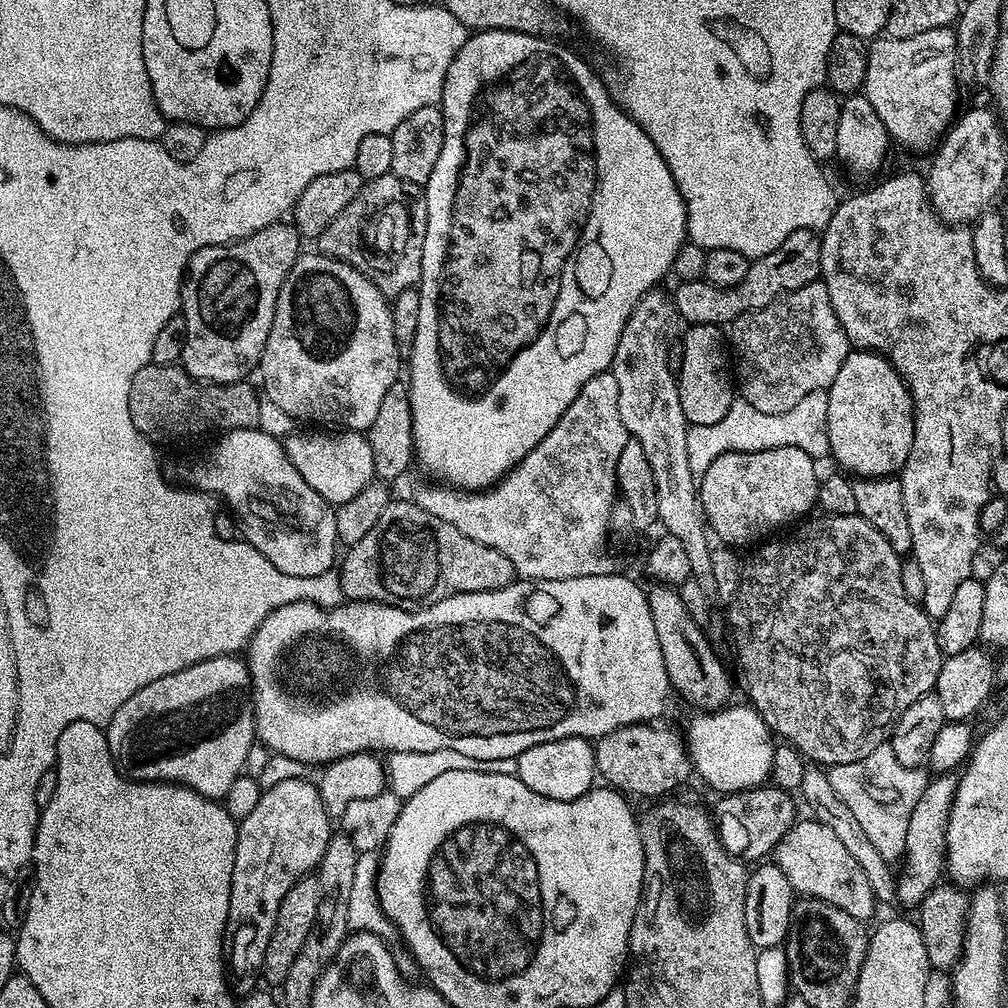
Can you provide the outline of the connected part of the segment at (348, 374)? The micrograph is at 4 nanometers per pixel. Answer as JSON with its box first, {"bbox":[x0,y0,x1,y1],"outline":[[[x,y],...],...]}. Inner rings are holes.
{"bbox":[258,250,402,433],"outline":[[[319,250],[311,251],[305,251],[294,262],[294,266],[290,266],[290,274],[286,274],[282,290],[278,290],[278,306],[274,306],[274,322],[270,326],[270,334],[266,338],[266,346],[262,350],[258,365],[258,376],[260,372],[260,380],[264,383],[262,392],[267,400],[274,402],[274,406],[286,410],[286,414],[290,414],[293,421],[313,420],[316,423],[313,425],[316,426],[331,426],[336,430],[367,433],[368,427],[374,422],[374,417],[378,415],[378,409],[382,406],[386,390],[390,390],[390,386],[394,386],[394,382],[402,376],[402,357],[394,342],[390,300],[389,297],[382,295],[378,286],[374,286],[374,282],[370,282],[370,278],[363,276],[354,266],[335,260],[333,256],[325,256]]]}

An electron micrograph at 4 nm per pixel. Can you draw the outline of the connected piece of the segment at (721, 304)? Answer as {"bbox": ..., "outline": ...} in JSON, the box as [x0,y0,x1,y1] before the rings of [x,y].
{"bbox":[673,229,820,325],"outline":[[[813,229],[794,230],[778,250],[751,261],[746,276],[733,288],[719,288],[707,280],[686,280],[677,283],[673,300],[681,321],[689,325],[731,325],[744,312],[753,312],[774,302],[785,292],[793,292],[820,280],[820,236]]]}

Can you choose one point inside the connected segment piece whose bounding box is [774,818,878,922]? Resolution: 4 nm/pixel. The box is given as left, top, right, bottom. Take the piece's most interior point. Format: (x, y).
(817, 866)

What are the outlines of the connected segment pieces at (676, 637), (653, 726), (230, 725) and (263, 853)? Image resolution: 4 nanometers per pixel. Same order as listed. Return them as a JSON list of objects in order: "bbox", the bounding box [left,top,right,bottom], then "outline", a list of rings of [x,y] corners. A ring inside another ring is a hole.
[{"bbox":[646,583,733,713],"outline":[[[653,583],[646,595],[650,606],[650,618],[654,618],[654,634],[658,634],[658,646],[662,646],[662,662],[666,666],[668,681],[672,684],[673,693],[681,696],[688,704],[693,704],[701,713],[719,712],[733,699],[732,684],[728,681],[728,672],[715,652],[713,641],[709,640],[707,631],[690,618],[690,610],[686,610],[686,602],[682,602],[679,591],[671,584]]]},{"bbox":[595,722,693,798],"outline":[[[645,722],[643,724],[631,724],[625,728],[614,730],[610,734],[601,736],[595,741],[596,771],[599,779],[609,788],[615,788],[617,792],[623,792],[629,798],[635,796],[656,796],[652,798],[664,798],[675,788],[680,788],[688,780],[688,775],[693,775],[692,757],[688,754],[688,746],[683,735],[671,732],[663,728],[660,722]]]},{"bbox":[106,656,257,800],"outline":[[[215,656],[209,660],[198,662],[189,668],[178,670],[174,674],[166,674],[166,678],[158,678],[158,682],[150,682],[150,686],[142,686],[138,694],[130,694],[122,706],[118,706],[118,714],[106,725],[106,735],[110,754],[116,763],[116,769],[125,774],[130,774],[133,780],[159,780],[169,784],[184,784],[190,790],[194,790],[203,796],[209,796],[211,800],[220,800],[234,786],[236,779],[244,772],[244,763],[250,754],[250,746],[257,743],[256,739],[256,709],[252,706],[250,689],[252,676],[248,673],[247,663],[243,659],[231,656]]]},{"bbox":[226,778,334,994],"outline":[[[308,778],[278,782],[274,786],[263,789],[258,798],[258,806],[254,806],[254,810],[250,810],[250,814],[246,814],[246,818],[239,821],[236,830],[234,874],[230,878],[230,910],[228,911],[228,926],[226,929],[226,968],[230,973],[231,987],[235,989],[237,993],[248,994],[255,989],[252,987],[255,986],[256,979],[258,981],[261,979],[264,970],[264,959],[266,958],[266,946],[270,946],[270,934],[274,934],[274,922],[278,922],[278,906],[282,906],[282,898],[286,898],[286,893],[290,890],[290,886],[294,886],[294,882],[298,882],[302,877],[309,875],[313,870],[319,869],[320,859],[322,858],[322,854],[326,854],[326,846],[330,842],[330,838],[333,834],[334,824],[320,797],[320,789],[313,781],[311,784]]]}]

